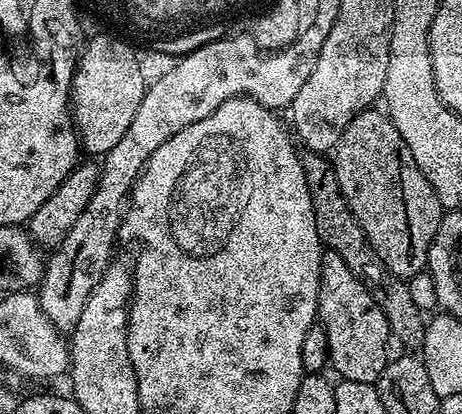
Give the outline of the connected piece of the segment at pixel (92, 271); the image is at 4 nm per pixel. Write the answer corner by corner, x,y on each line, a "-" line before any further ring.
171,99
139,101
135,121
131,121
119,145
100,160
97,188
91,195
91,201
87,201
87,209
83,209
79,221
71,225
71,233
67,233
67,237
63,237
61,244
48,256
45,275
39,284
39,298
47,317
60,332
72,332
83,314
83,305
87,305
95,285
99,285
103,273
109,268
114,258
113,246
119,243
121,222
129,207
133,184
144,171
151,153
155,153
163,141
171,141
175,133
187,129
187,125
203,121
203,117
211,113
215,113
215,103
171,103

